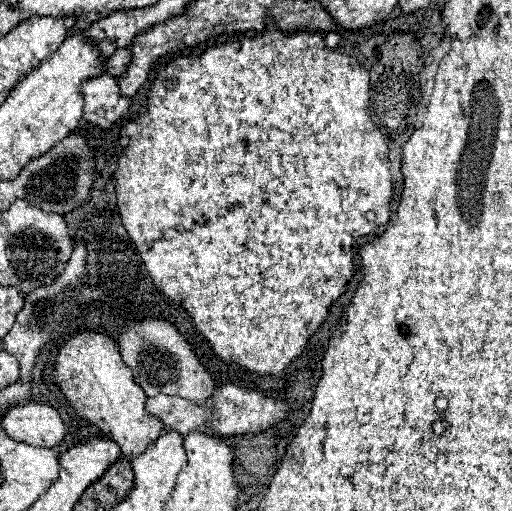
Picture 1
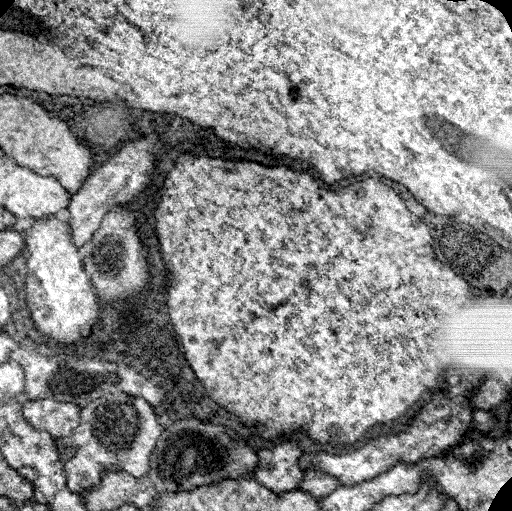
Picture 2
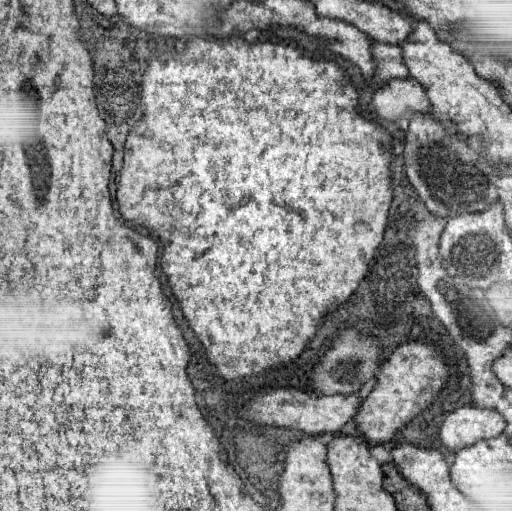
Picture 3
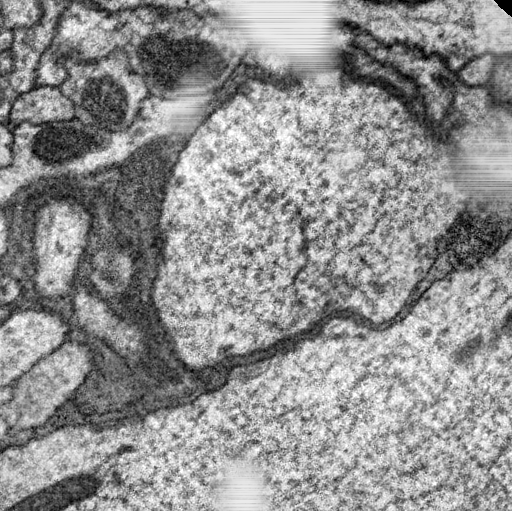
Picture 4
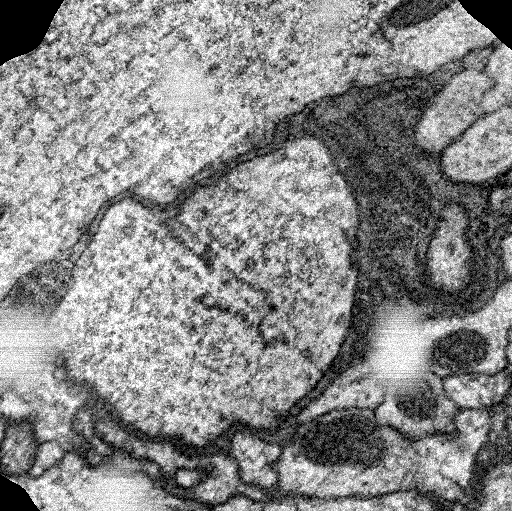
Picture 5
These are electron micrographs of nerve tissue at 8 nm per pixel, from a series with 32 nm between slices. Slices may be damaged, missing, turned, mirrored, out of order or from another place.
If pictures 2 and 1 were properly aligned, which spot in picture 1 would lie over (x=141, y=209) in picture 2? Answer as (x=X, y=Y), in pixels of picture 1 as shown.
(x=217, y=374)

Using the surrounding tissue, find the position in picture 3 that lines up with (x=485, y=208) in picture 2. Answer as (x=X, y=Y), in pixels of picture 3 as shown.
(x=73, y=110)

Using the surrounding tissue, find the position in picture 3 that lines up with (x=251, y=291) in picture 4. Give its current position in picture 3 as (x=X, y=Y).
(x=233, y=283)

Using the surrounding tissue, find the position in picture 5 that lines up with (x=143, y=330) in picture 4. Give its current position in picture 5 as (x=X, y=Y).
(x=361, y=172)

